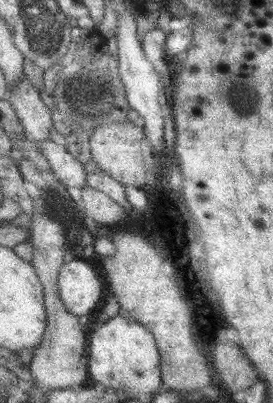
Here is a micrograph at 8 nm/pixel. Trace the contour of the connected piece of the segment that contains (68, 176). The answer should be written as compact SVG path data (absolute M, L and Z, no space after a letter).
M44 140L35 142L39 152L46 158L46 161L53 171L53 175L58 177L66 187L77 187L82 189L85 185L85 173L79 161L76 161L70 155L65 147L52 142L52 140Z

